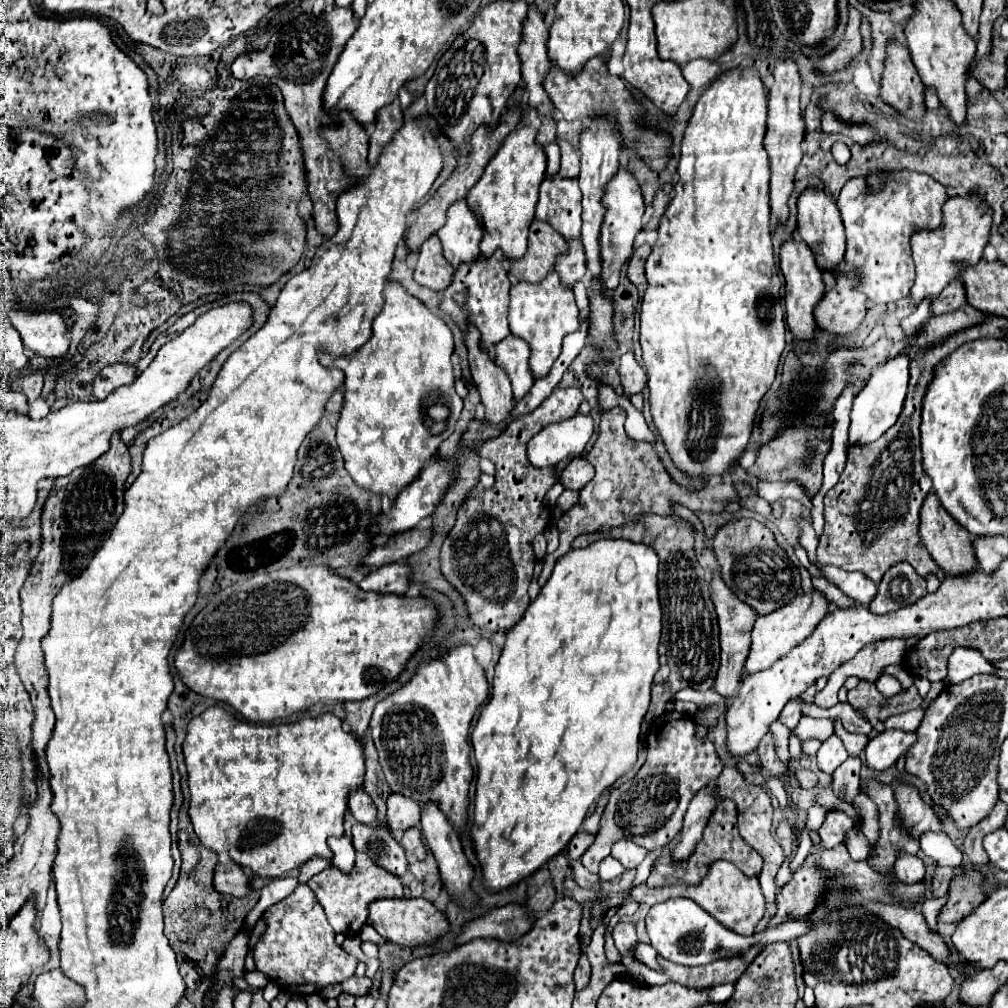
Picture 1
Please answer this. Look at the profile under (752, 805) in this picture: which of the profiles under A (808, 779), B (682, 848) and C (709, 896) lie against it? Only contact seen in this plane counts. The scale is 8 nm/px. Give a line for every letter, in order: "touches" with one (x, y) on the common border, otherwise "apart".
A: apart
B: touches (714, 793)
C: touches (761, 888)

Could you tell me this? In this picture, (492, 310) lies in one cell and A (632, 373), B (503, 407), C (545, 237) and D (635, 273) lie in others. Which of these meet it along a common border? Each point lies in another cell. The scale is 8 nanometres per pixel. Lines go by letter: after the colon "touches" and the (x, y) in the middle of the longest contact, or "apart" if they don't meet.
A: apart
B: touches (479, 332)
C: touches (508, 269)
D: apart

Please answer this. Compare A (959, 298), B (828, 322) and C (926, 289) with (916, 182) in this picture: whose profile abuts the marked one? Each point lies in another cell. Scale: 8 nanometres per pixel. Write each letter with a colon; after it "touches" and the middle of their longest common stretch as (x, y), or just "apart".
A: apart
B: touches (857, 283)
C: touches (911, 246)

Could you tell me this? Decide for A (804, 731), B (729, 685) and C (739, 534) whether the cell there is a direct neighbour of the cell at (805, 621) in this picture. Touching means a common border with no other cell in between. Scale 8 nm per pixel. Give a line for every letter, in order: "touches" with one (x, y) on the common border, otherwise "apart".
A: apart
B: touches (750, 645)
C: touches (779, 607)

